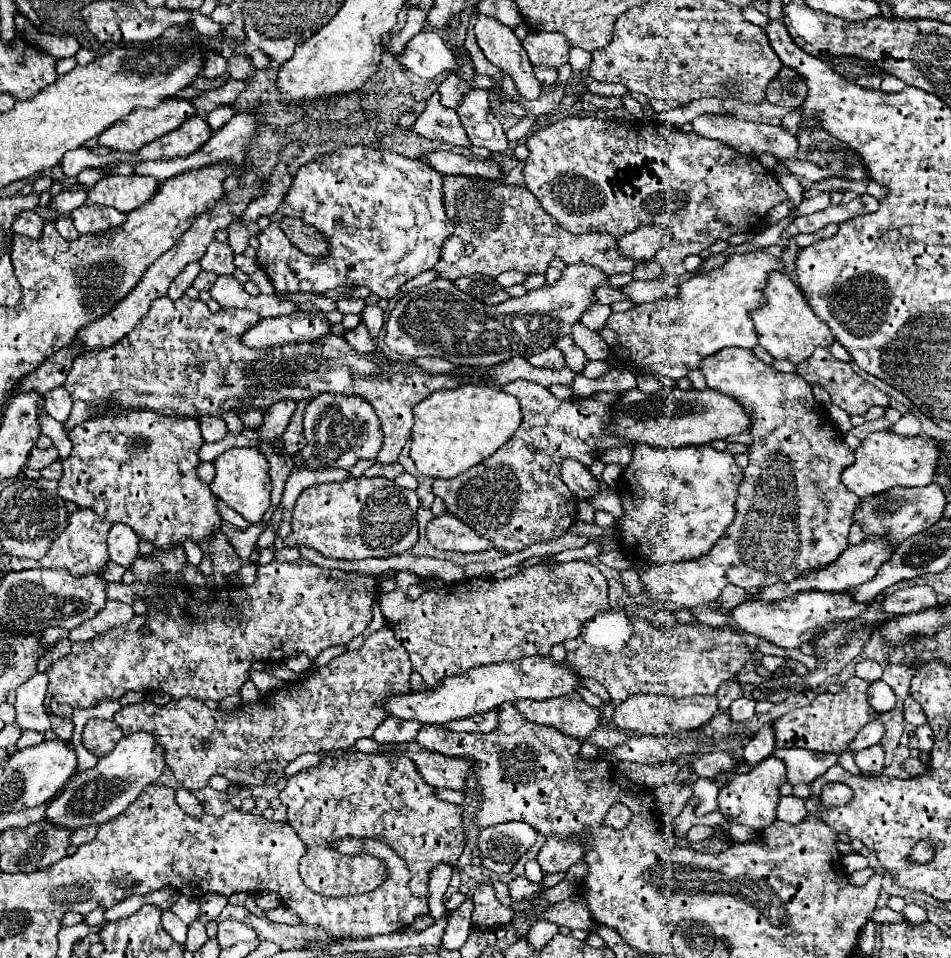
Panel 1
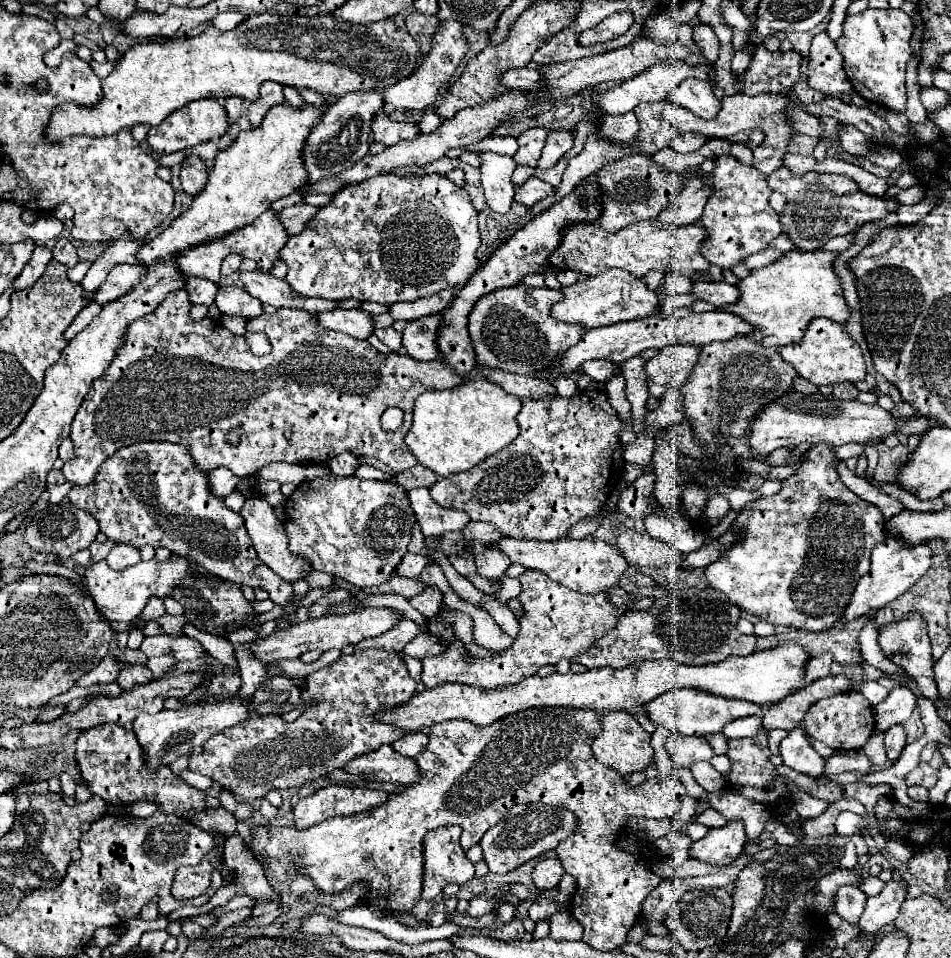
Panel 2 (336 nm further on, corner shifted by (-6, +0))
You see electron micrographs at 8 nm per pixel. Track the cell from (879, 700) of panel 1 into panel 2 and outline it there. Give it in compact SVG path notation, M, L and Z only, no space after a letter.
M896 687L894 691L890 691L888 699L882 701L882 705L874 707L876 727L880 731L886 731L892 725L904 723L912 715L914 707L916 707L916 695L906 687Z

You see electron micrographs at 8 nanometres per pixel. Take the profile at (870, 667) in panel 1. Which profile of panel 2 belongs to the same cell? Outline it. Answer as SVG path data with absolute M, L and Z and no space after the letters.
M862 681L858 685L858 691L872 703L872 705L878 705L886 699L888 695L888 689L884 689L880 683L872 683L872 681Z

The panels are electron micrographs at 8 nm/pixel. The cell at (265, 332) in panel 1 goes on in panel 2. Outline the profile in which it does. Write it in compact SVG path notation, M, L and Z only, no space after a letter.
M334 309L316 317L322 327L346 333L354 339L368 339L374 333L374 319L370 313L364 313L362 309Z

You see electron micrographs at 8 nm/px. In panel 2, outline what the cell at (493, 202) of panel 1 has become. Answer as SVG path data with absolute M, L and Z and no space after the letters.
M656 219L640 221L620 229L616 233L608 233L598 225L572 225L566 229L564 241L550 255L550 267L556 269L576 269L586 275L600 275L606 269L626 269L634 277L644 277L648 271L662 273L678 273L684 277L698 277L698 281L710 281L708 269L710 263L702 257L700 247L708 239L702 223L696 221L686 227L674 227L670 223L662 223Z

